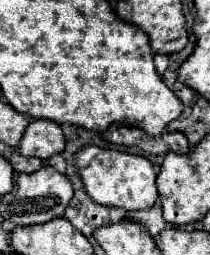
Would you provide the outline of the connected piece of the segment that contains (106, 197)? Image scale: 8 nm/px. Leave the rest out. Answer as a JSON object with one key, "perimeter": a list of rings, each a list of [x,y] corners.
{"perimeter":[[[89,145],[77,153],[75,165],[81,173],[85,191],[99,205],[107,205],[107,207],[113,205],[125,211],[139,211],[139,209],[149,209],[159,203],[159,191],[155,185],[159,167],[153,165],[147,157]]]}

